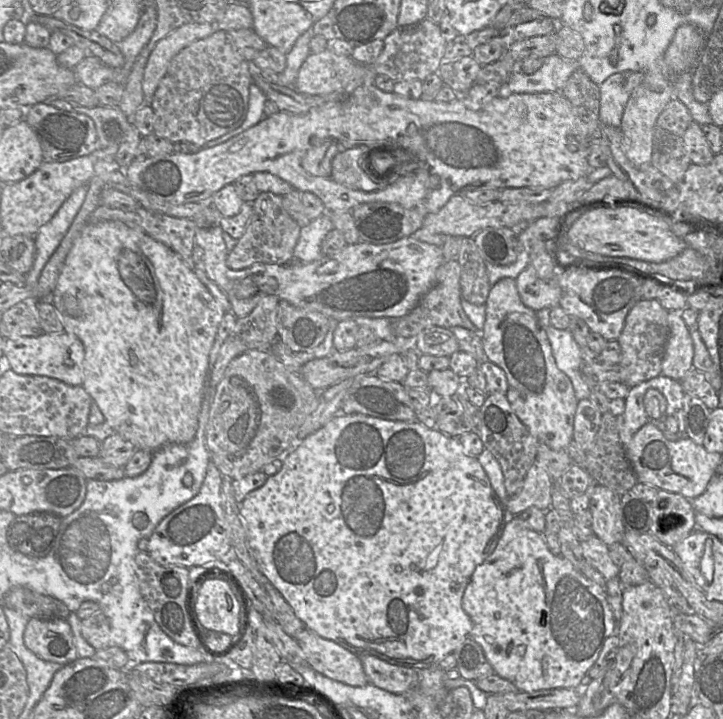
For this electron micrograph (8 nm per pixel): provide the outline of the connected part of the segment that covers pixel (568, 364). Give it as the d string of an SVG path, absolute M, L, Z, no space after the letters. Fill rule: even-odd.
M550 325L545 330L556 365L570 378L577 399L589 399L592 388L584 382L581 376L583 365L581 347L569 329L561 330Z

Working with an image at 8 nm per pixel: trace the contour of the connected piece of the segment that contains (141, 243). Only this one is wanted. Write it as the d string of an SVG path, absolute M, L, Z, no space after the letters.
M119 221L87 223L74 240L49 299L59 313L64 332L76 336L84 345L84 381L82 387L92 397L93 403L101 410L106 422L114 429L115 433L131 442L137 449L150 452L154 452L167 444L187 443L195 437L204 386L209 371L209 354L215 342L219 324L226 312L195 273L174 251L142 231L130 228Z

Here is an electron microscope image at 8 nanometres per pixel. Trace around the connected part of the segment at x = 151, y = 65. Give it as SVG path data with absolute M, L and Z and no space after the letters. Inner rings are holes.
M185 22L159 40L151 51L143 75L142 89L145 104L151 103L171 60L191 43L209 37L216 31L215 24Z

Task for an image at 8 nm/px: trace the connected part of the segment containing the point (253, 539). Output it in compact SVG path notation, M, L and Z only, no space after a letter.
M362 413L334 416L321 428L308 435L296 449L284 458L280 471L272 476L269 476L263 486L250 492L240 503L240 515L246 525L248 540L251 548L255 552L255 557L260 570L291 606L295 615L304 623L306 628L314 631L323 638L333 640L343 645L358 655L371 654L389 663L419 669L438 667L437 665L442 659L444 659L448 654L453 653L467 637L470 637L472 622L462 607L462 597L465 588L477 566L479 566L494 550L504 526L513 517L513 515L506 510L506 507L499 500L478 459L464 451L457 437L449 436L437 428L428 428L419 421L409 422L385 420Z

